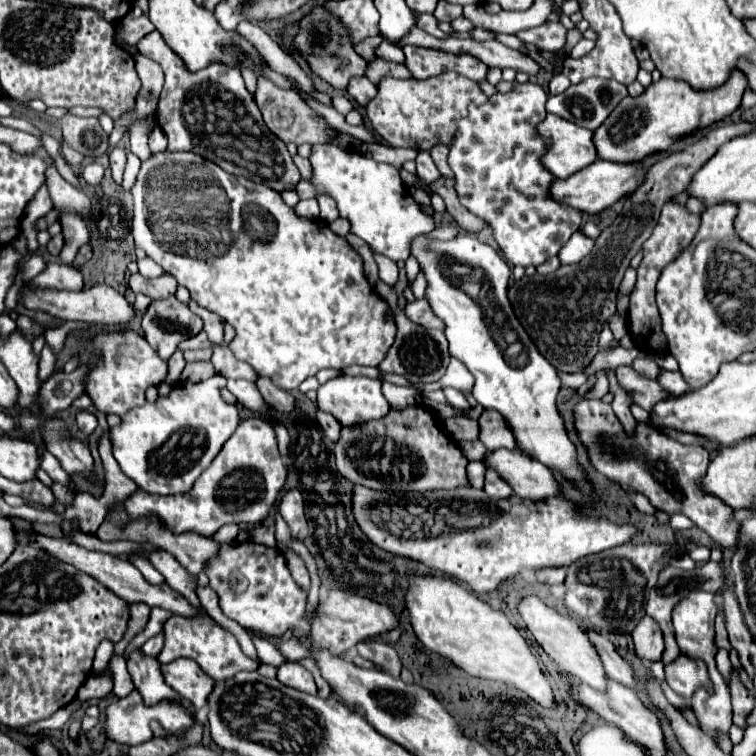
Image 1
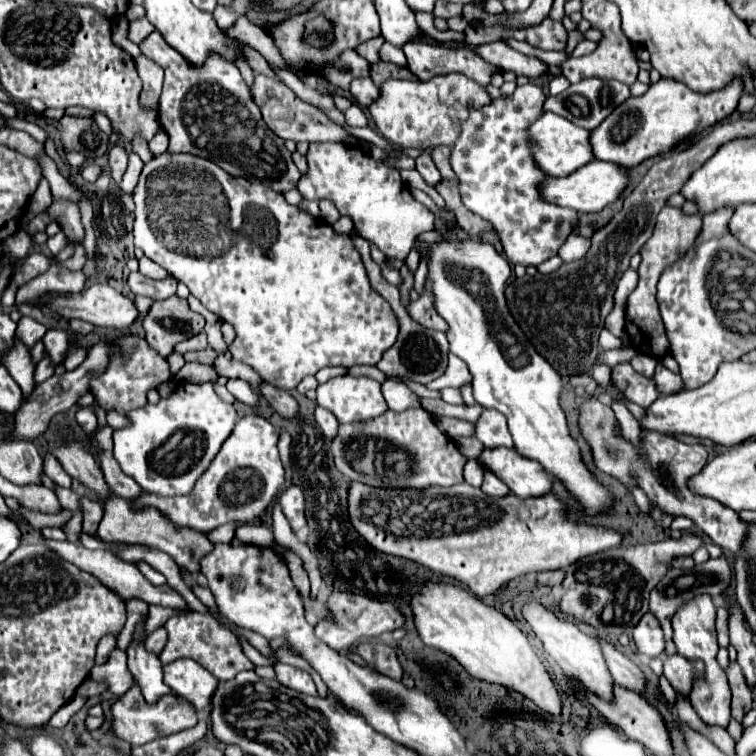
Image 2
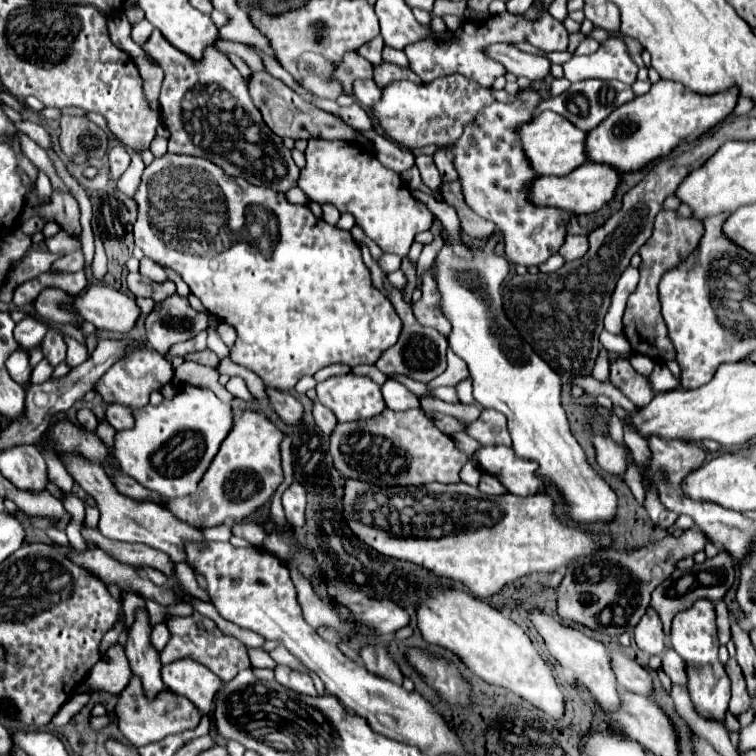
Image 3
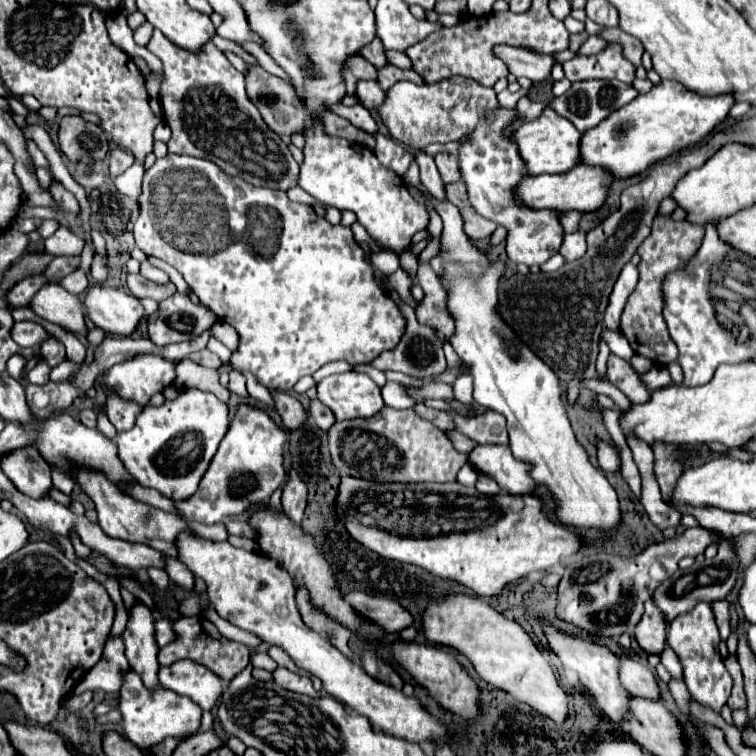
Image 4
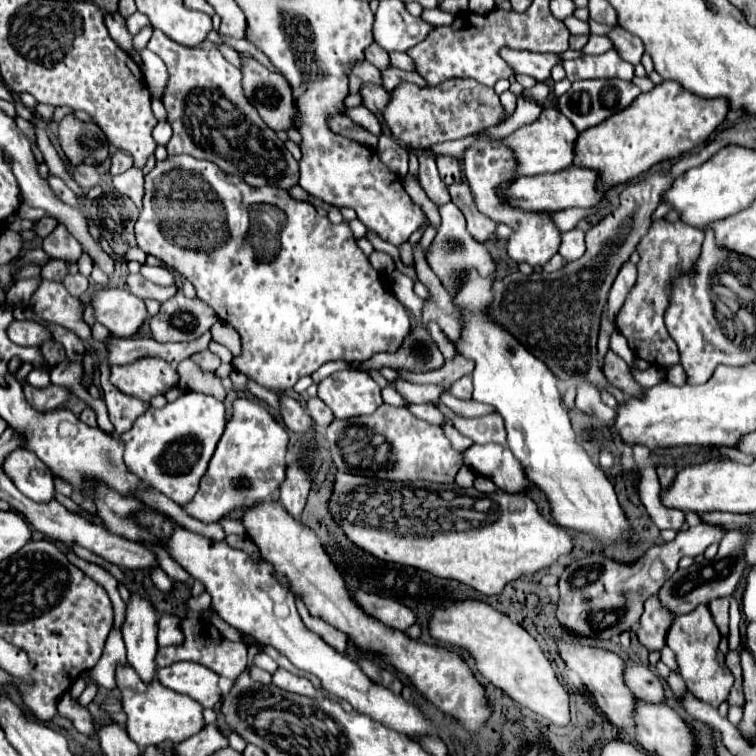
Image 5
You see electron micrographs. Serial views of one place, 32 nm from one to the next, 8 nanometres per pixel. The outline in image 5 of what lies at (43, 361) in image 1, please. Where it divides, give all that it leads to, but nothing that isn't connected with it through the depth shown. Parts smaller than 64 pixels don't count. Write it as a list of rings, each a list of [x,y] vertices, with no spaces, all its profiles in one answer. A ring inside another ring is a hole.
[[[34,368],[34,370],[28,374],[26,382],[28,382],[28,380],[30,380],[30,384],[36,386],[36,388],[46,388],[46,386],[50,386],[50,376],[48,376],[48,372],[46,372],[46,370],[40,370],[40,368]]]

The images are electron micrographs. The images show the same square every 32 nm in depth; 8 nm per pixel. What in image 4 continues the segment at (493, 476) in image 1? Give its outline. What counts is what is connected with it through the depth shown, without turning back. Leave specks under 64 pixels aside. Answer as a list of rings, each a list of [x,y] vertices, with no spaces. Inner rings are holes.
[[[480,474],[478,482],[476,482],[476,490],[480,490],[482,494],[498,494],[500,492],[500,486],[490,476]]]

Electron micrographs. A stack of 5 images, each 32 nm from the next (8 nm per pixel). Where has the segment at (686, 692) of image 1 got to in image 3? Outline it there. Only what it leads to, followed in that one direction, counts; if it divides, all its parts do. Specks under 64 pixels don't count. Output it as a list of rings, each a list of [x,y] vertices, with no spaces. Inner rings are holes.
[[[672,648],[664,650],[662,668],[664,668],[664,672],[670,676],[670,680],[674,684],[684,684],[686,686],[686,666],[684,666],[682,658]]]

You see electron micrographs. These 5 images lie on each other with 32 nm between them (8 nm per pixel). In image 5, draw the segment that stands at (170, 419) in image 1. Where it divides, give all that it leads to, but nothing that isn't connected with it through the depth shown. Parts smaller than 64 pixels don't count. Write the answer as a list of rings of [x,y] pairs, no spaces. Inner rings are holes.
[[[200,392],[182,394],[178,400],[168,402],[164,408],[148,408],[134,426],[118,436],[124,446],[126,466],[158,492],[172,498],[178,506],[186,506],[198,492],[200,478],[204,476],[214,448],[226,426],[226,408],[214,396]]]

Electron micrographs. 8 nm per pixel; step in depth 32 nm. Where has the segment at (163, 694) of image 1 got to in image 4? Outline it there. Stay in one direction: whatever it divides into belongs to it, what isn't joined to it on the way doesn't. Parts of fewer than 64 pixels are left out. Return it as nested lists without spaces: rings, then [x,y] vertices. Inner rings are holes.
[[[136,600],[130,608],[126,630],[122,632],[126,644],[126,658],[130,668],[140,674],[144,686],[154,688],[158,686],[158,646],[154,642],[154,612],[142,602]]]

